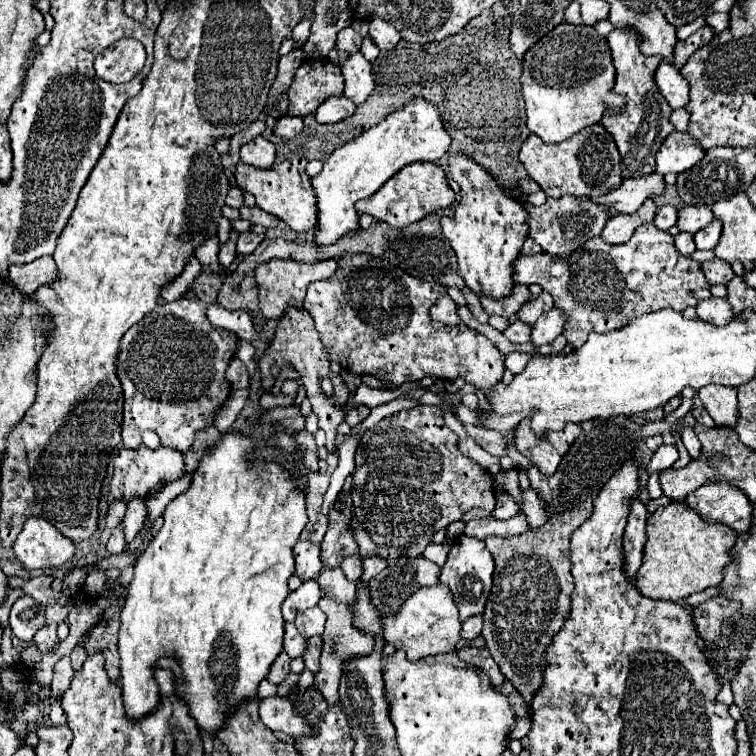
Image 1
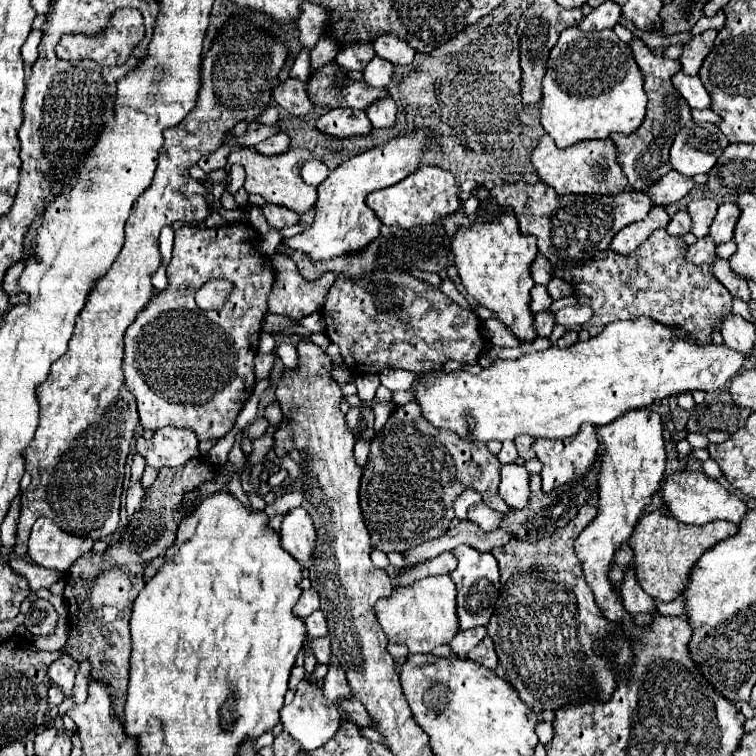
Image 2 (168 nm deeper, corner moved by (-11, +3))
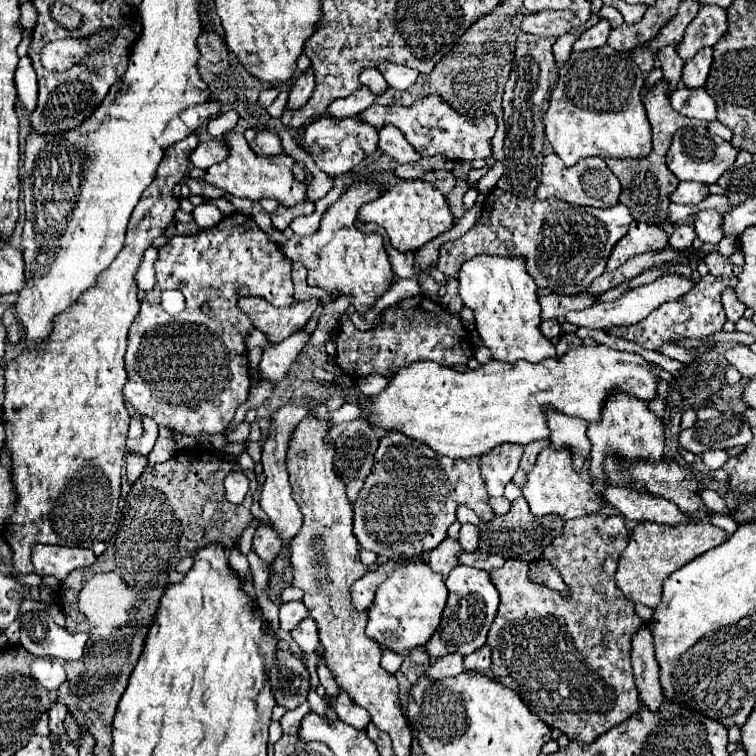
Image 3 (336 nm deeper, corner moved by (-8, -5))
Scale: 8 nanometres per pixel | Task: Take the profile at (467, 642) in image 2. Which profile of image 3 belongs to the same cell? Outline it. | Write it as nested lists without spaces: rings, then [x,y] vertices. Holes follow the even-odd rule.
[[[451,653],[449,657],[443,657],[443,659],[439,657],[437,661],[433,661],[425,671],[425,675],[431,679],[443,679],[443,677],[455,677],[461,671],[463,671],[463,655]]]

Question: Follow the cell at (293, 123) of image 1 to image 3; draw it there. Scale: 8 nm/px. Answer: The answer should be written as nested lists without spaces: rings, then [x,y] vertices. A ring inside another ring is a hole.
[[[213,139],[213,141],[199,143],[189,159],[191,159],[193,167],[207,169],[213,163],[221,163],[227,157],[227,153],[229,153],[229,147],[227,147],[225,139]]]

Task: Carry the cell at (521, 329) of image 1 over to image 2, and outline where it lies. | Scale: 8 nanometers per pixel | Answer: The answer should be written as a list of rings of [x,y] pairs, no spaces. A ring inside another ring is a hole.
[[[544,311],[544,313],[536,313],[536,317],[534,317],[534,327],[536,327],[536,331],[538,331],[540,337],[548,337],[548,335],[552,333],[554,325],[556,325],[554,313],[546,313],[546,311]]]

